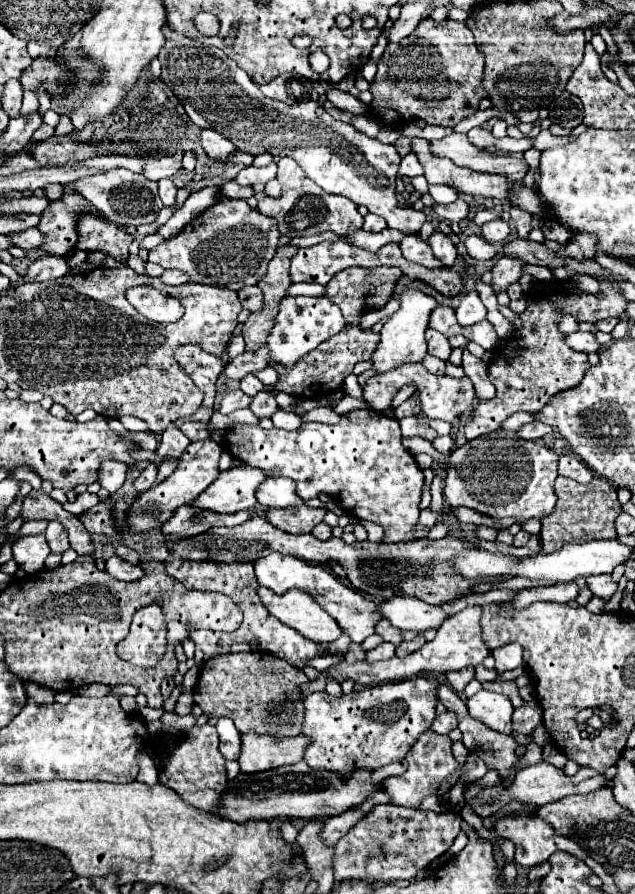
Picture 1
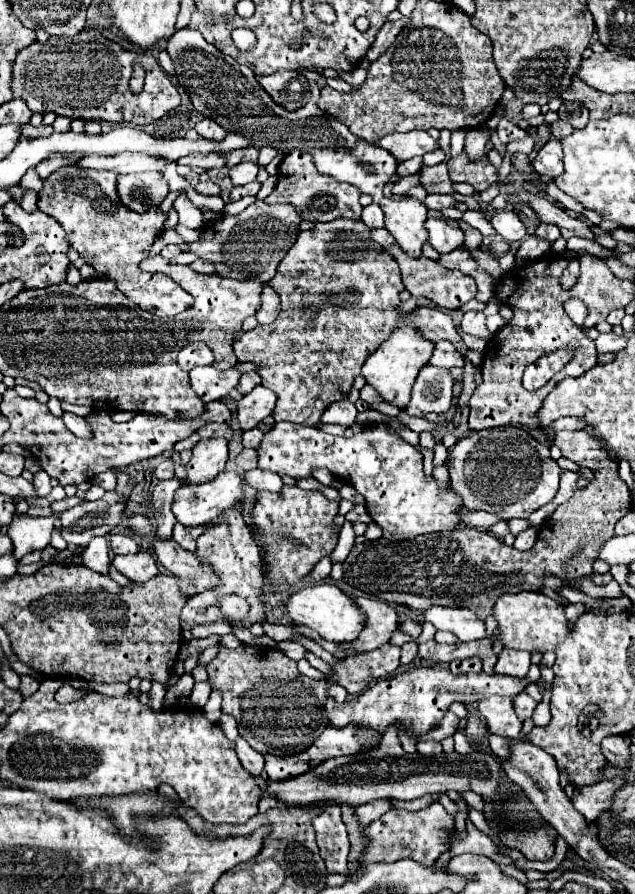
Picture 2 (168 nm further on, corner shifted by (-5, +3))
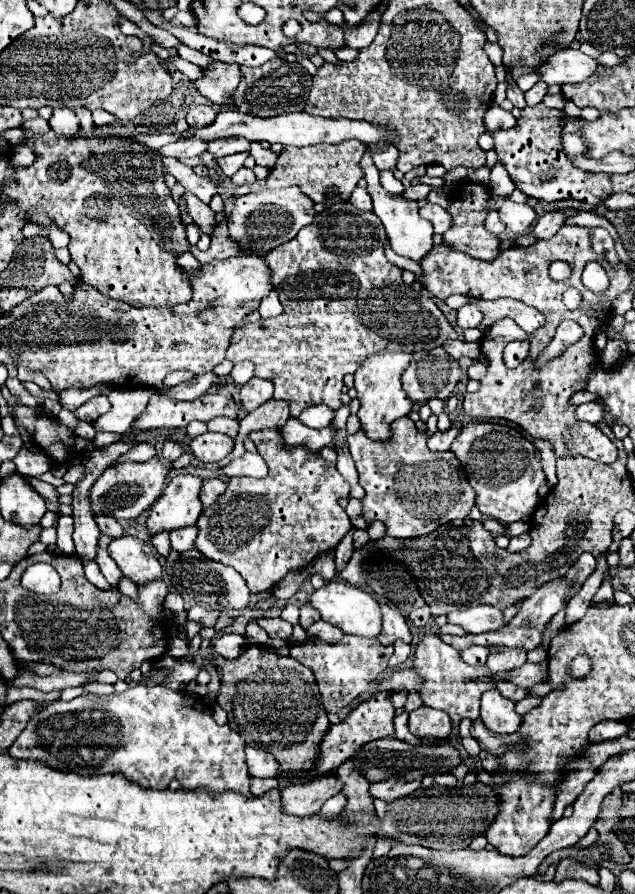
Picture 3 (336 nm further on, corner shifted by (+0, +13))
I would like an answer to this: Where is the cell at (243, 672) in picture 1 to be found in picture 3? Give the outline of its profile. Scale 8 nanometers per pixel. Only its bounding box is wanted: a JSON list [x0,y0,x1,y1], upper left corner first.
[214,646,330,772]

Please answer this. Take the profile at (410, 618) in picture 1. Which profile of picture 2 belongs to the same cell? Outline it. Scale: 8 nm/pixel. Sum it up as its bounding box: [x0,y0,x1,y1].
[421,606,485,642]

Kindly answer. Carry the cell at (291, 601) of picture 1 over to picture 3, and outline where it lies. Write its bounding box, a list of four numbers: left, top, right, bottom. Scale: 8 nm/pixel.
[306,578,382,638]

